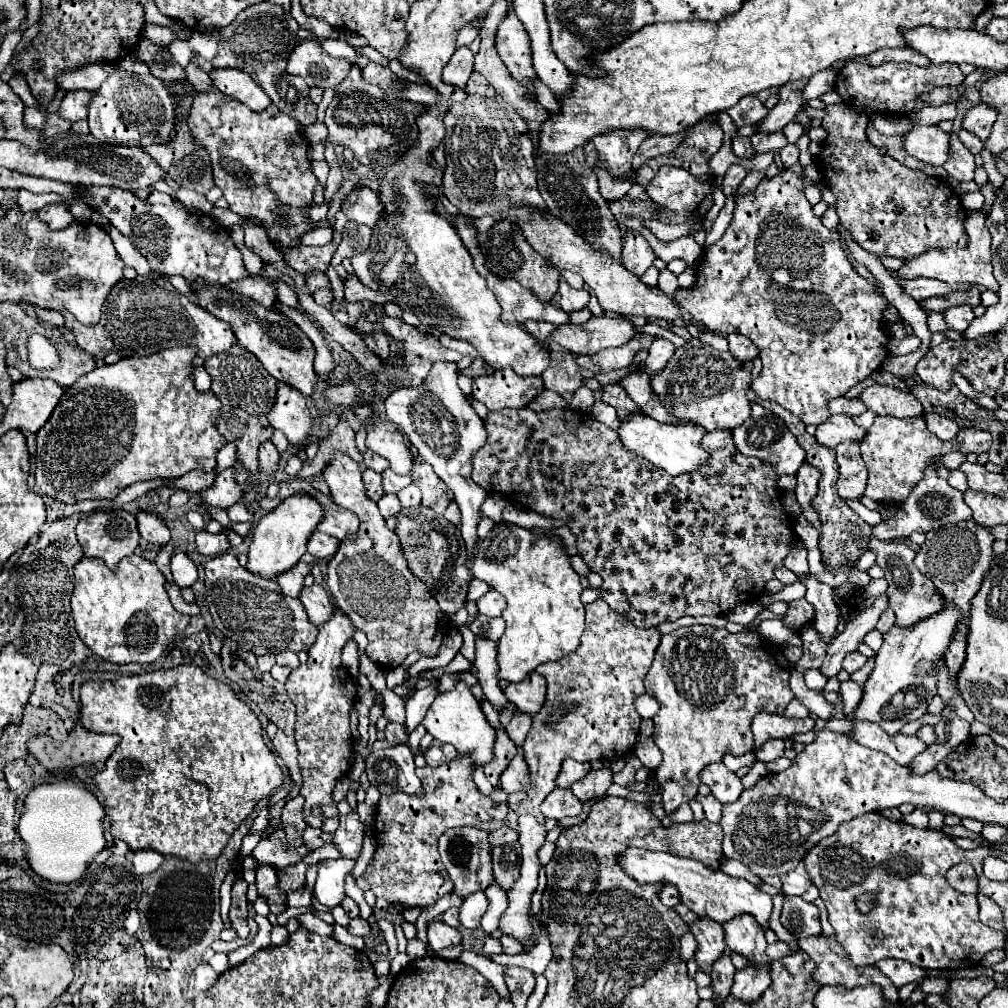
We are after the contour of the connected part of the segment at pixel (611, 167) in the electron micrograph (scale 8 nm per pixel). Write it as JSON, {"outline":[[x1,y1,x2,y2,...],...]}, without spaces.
{"outline":[[609,132,609,136,597,136,593,144,605,170,615,180,625,180,633,172,631,158,643,140,645,132]]}

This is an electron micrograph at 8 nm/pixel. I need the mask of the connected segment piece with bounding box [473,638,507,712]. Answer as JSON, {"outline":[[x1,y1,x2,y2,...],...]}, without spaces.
{"outline":[[477,638,477,658,475,658,475,670,479,684,483,688,483,694,487,702,501,712,507,706,507,698,503,690,499,688,499,676,497,676,497,648,495,642]]}

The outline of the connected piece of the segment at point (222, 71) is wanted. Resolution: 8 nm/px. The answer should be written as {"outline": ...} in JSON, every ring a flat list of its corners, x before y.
{"outline":[[213,68,209,76,221,92,225,92,229,98,247,104,251,110,261,112,271,104,269,96,265,96,265,92,253,82,247,72,241,72,237,68]]}

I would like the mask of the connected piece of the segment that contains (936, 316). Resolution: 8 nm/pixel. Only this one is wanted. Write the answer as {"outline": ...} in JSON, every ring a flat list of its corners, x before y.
{"outline":[[931,312,927,322,929,322,929,330,931,332,943,332,943,330,949,328,947,322,945,322,945,312]]}

